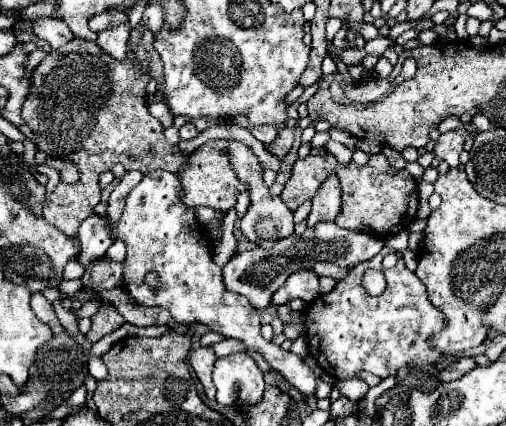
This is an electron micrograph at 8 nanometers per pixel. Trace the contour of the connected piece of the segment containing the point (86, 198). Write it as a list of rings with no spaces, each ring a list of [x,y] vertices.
[[[75,36],[71,42],[65,46],[51,50],[39,66],[33,70],[31,78],[31,94],[23,104],[21,116],[25,124],[35,132],[37,136],[37,150],[47,152],[49,156],[57,158],[67,158],[73,164],[77,164],[81,172],[81,180],[71,186],[57,186],[49,198],[45,200],[43,208],[43,218],[53,224],[55,228],[63,230],[65,236],[75,238],[79,224],[93,214],[93,208],[99,204],[101,198],[101,188],[99,188],[99,176],[107,170],[111,170],[115,164],[123,164],[129,170],[139,170],[147,174],[149,170],[169,170],[169,172],[179,172],[181,164],[185,162],[185,154],[179,152],[177,146],[169,144],[163,136],[163,126],[159,120],[155,120],[147,112],[147,94],[145,86],[151,80],[149,74],[149,52],[145,48],[133,50],[137,62],[141,68],[135,66],[135,60],[115,60],[113,56],[107,56],[97,42],[85,40]]]

